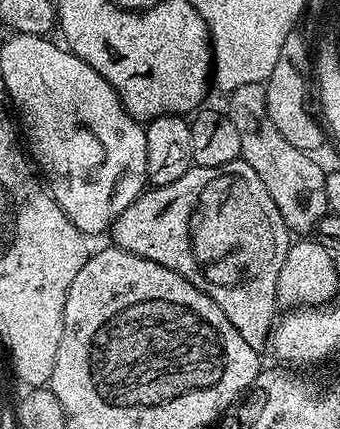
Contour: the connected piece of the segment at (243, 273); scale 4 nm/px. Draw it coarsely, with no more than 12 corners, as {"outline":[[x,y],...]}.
{"outline":[[249,165],[138,195],[114,246],[268,350],[293,242]]}

